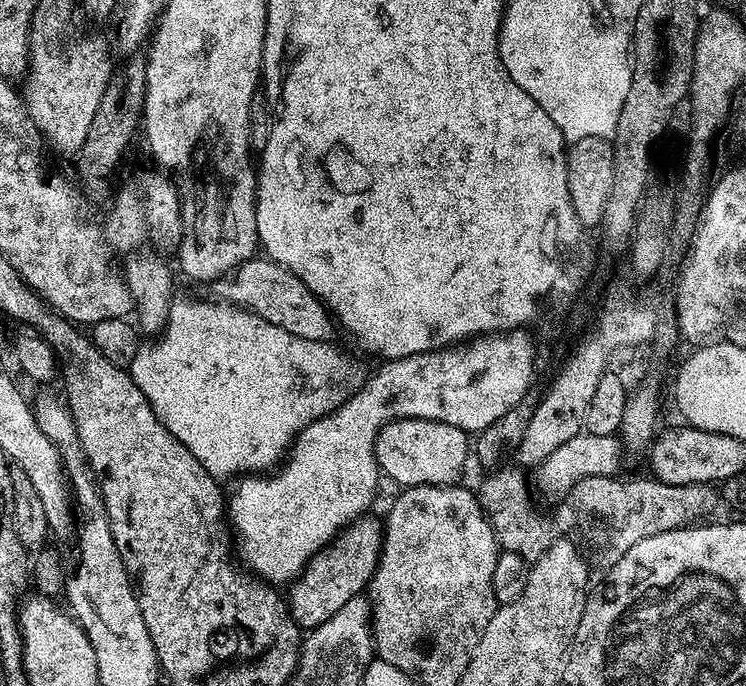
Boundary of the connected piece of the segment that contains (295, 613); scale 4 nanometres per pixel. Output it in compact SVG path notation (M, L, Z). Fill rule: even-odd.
M362 518L346 528L332 544L317 553L303 575L291 587L288 605L296 624L302 630L317 628L342 610L350 598L361 595L371 583L380 563L383 548L383 523L378 519Z

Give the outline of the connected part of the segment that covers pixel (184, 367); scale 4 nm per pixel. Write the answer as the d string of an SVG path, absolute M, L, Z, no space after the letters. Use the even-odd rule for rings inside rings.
M177 299L168 315L168 327L157 339L161 340L153 348L140 346L130 371L138 390L142 390L142 394L146 394L146 398L150 402L154 414L162 422L162 426L166 426L166 430L170 430L170 434L174 434L174 438L178 438L178 442L182 442L182 446L186 446L186 450L190 450L190 454L194 454L194 458L198 458L198 462L202 462L202 466L206 466L209 474L217 478L236 475L239 477L241 474L264 474L275 469L285 459L286 453L296 443L297 437L304 428L323 419L324 416L331 415L344 403L346 392L340 389L340 384L344 388L352 387L352 390L356 390L361 387L362 380L356 377L356 372L352 369L351 358L343 356L335 348L335 343L314 342L306 338L298 338L298 334L290 334L290 330L282 330L280 326L274 326L261 316L255 316L252 312L246 312L242 308L220 307L224 308L203 308L202 305L195 304L192 300Z

